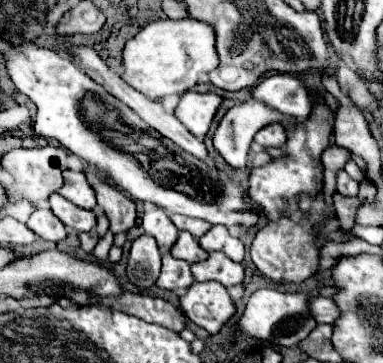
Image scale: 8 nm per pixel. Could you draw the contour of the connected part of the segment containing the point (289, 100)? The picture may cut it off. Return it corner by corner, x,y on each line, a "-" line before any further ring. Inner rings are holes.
276,73
264,79
252,87
252,99
296,119
306,119
310,113
308,91
302,79
292,73

